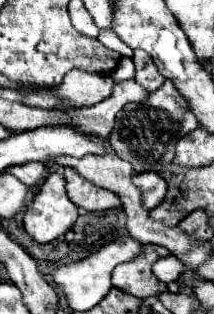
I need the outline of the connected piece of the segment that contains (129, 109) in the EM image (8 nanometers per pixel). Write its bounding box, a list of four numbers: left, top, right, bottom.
[108,82,198,174]

